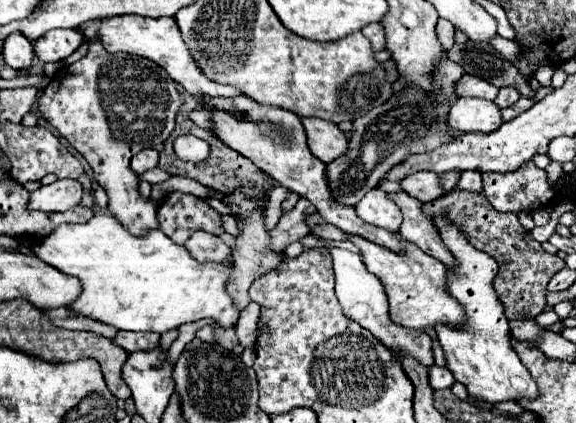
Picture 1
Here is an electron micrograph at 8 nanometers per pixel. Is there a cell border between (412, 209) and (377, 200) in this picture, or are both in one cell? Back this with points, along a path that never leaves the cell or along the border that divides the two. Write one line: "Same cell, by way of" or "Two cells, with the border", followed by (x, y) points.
Two cells, with the border (386, 193), (388, 195), (388, 198), (391, 198), (402, 211), (403, 227), (401, 227), (398, 230), (398, 232)

